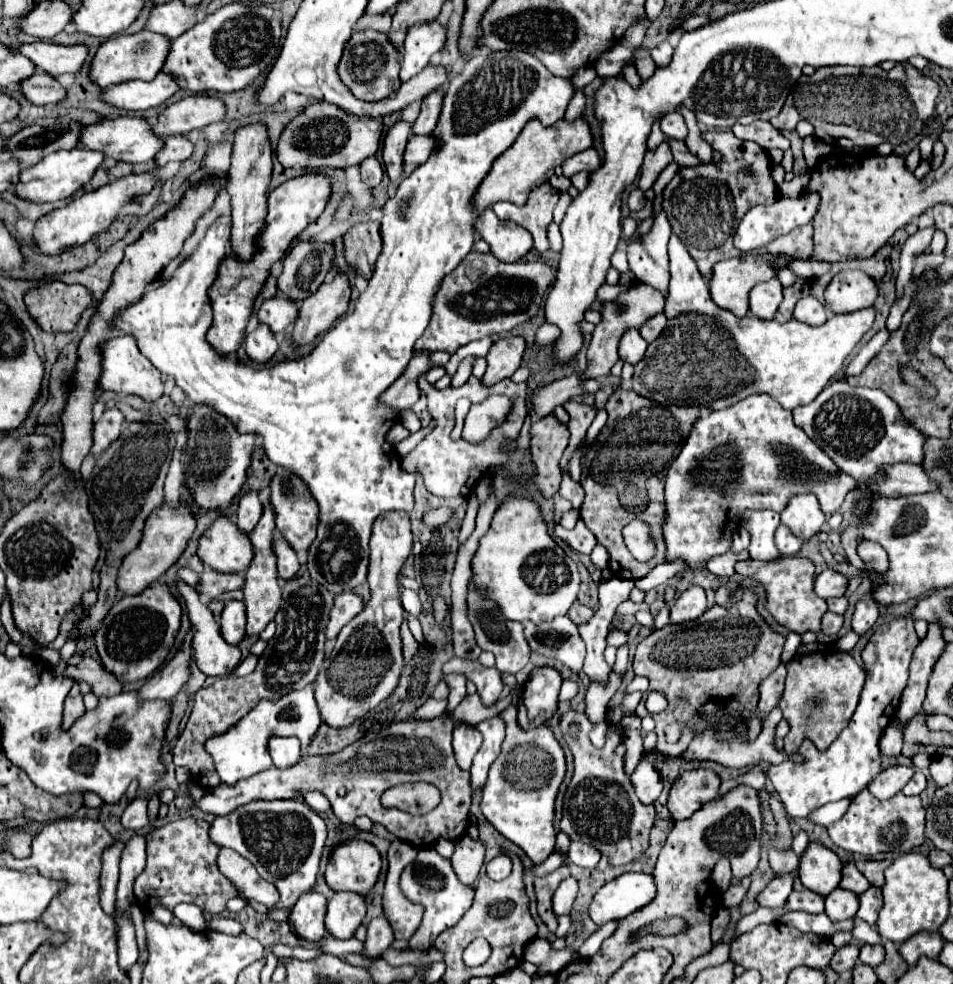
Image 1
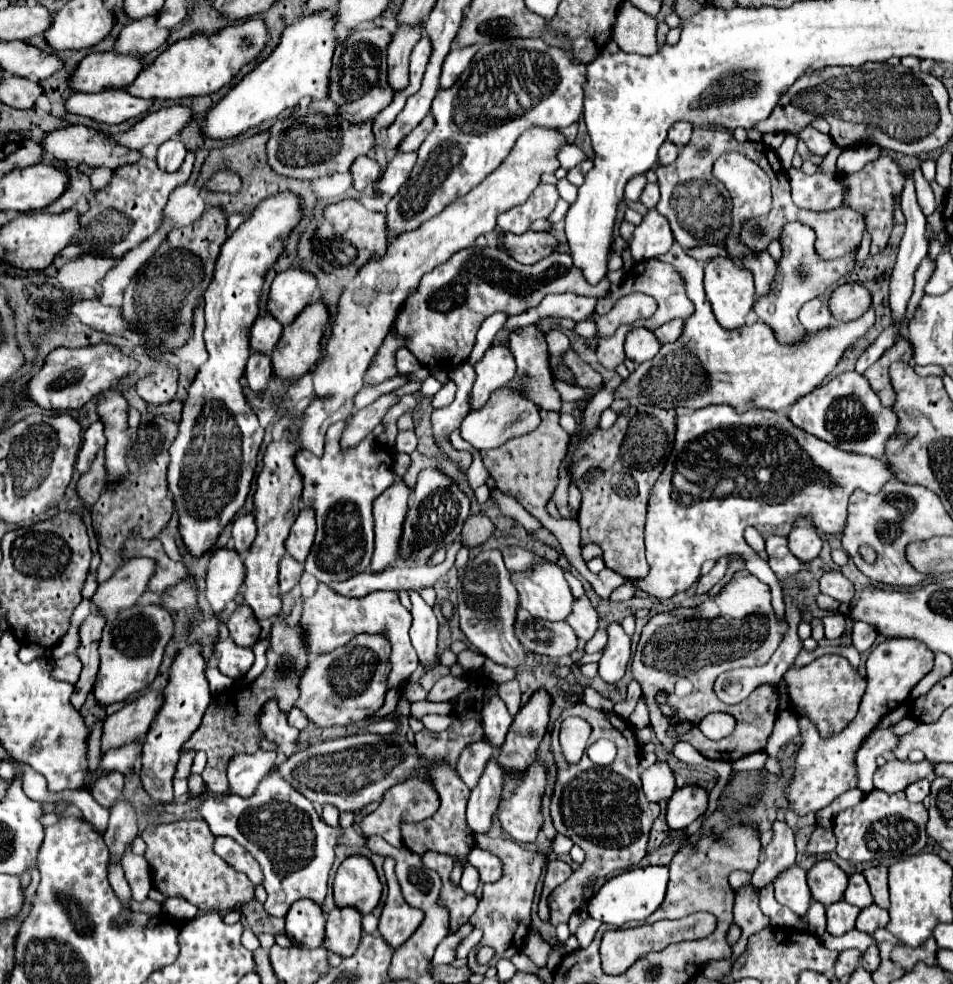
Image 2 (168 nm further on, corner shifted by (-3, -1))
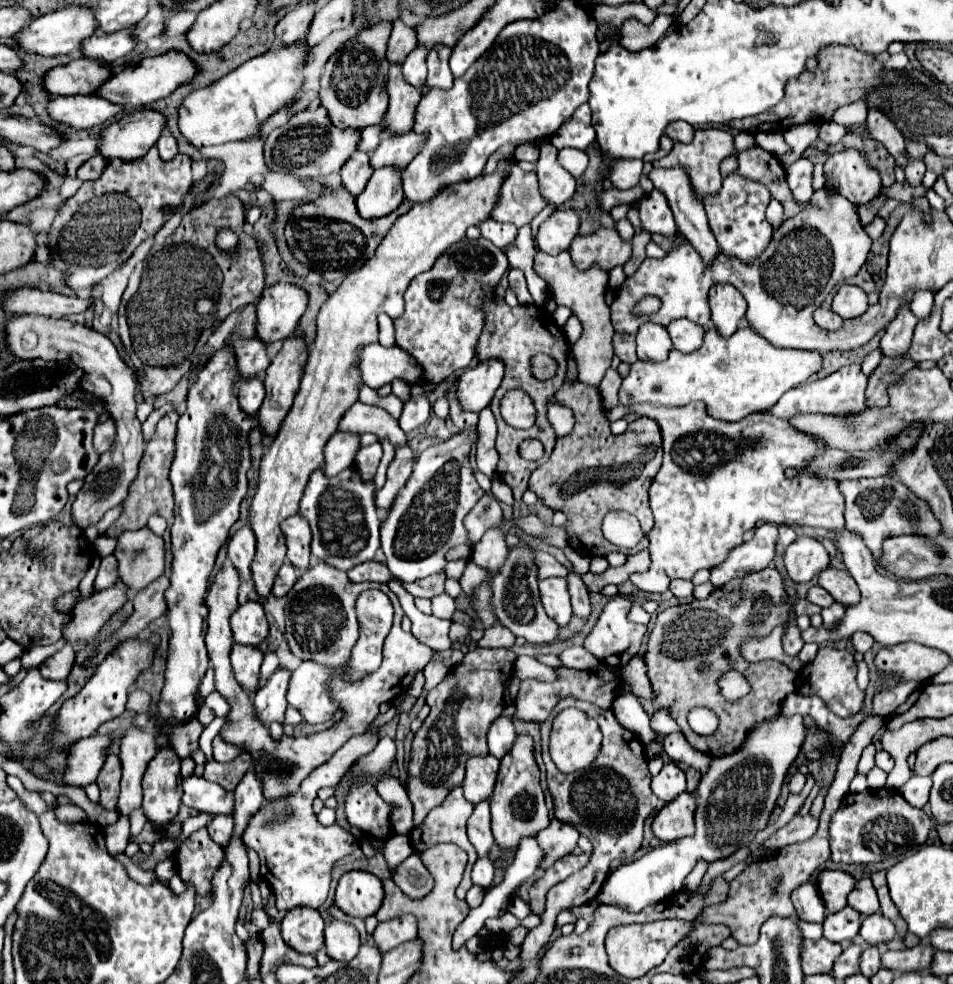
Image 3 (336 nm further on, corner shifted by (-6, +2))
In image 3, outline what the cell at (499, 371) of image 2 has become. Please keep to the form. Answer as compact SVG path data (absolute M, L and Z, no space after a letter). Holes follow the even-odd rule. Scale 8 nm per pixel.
M499 358L483 360L475 368L467 368L459 376L457 396L463 410L481 412L493 398L495 390L501 386L505 374L505 364Z

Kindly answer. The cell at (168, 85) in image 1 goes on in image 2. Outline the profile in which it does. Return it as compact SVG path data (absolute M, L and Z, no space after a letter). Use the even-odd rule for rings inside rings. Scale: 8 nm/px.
M106 89L100 93L72 93L64 107L68 113L94 119L98 123L122 123L148 111L152 101L132 97L122 89Z

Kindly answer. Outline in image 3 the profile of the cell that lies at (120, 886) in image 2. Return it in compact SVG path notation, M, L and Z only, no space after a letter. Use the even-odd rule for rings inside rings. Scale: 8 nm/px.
M123 816L117 820L117 824L107 826L105 828L105 836L107 836L107 850L109 854L115 858L117 854L121 854L127 844L129 844L129 820L125 820Z

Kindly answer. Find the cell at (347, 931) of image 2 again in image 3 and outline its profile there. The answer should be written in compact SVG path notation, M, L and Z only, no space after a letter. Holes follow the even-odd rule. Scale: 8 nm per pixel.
M331 920L325 928L325 948L333 960L349 962L357 956L361 936L353 924L343 920Z

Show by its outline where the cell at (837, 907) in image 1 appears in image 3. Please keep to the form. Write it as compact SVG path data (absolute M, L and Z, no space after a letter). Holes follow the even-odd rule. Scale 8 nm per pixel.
M845 906L839 912L827 914L825 922L823 922L823 936L831 942L851 942L857 934L859 934L859 926L861 926L861 914L857 914L857 910Z

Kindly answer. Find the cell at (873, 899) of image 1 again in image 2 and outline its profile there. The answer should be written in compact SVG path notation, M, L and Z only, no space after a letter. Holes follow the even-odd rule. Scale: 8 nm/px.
M870 905L866 909L862 909L862 913L858 915L856 921L856 929L862 933L874 933L880 927L886 927L886 923L890 921L888 911L880 909L878 905Z

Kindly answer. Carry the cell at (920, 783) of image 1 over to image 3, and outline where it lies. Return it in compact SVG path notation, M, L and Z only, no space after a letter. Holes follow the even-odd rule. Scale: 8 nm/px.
M911 776L903 786L901 786L901 796L905 796L905 800L915 806L915 808L923 808L929 800L929 790L931 790L931 778L919 778L919 776Z

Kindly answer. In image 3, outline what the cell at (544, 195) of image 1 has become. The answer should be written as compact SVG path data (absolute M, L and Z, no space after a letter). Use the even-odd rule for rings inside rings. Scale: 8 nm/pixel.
M513 166L513 172L501 188L501 200L493 210L493 220L511 222L517 228L531 222L543 208L547 200L541 194L539 178L535 172L523 172L519 166Z

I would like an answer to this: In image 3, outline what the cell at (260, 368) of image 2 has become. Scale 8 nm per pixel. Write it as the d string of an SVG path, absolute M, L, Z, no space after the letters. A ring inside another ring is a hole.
M257 376L243 380L239 384L239 400L241 400L241 408L245 408L245 412L257 414L257 410L261 408L263 400L265 400L263 380L259 380Z

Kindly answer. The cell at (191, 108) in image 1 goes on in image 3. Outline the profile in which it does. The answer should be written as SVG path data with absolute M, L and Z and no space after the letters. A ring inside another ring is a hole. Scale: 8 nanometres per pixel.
M137 110L101 132L99 154L105 158L137 160L147 154L167 128L167 118L157 110Z

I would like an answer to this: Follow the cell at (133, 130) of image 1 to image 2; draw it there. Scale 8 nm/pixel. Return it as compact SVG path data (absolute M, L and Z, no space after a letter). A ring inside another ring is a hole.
M70 125L70 127L64 127L64 129L56 129L56 131L50 131L46 133L46 137L40 141L42 149L56 157L58 161L66 161L66 163L86 163L90 167L108 167L108 169L116 169L116 167L122 167L124 163L134 163L138 161L140 153L138 151L132 151L132 149L126 149L126 147L118 147L118 145L108 145L106 143L106 135L100 133L100 131L94 131L90 127L84 127L84 125Z

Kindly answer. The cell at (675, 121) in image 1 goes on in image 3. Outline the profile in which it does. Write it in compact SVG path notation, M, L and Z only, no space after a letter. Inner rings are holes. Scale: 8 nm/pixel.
M673 122L667 130L665 130L665 134L671 138L671 140L675 140L675 142L689 142L689 140L693 140L693 126L691 124L685 124L685 122Z

